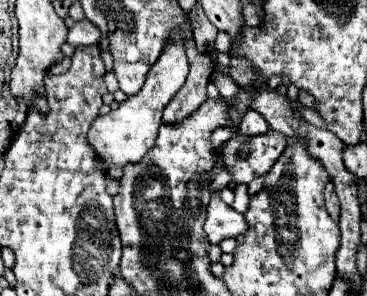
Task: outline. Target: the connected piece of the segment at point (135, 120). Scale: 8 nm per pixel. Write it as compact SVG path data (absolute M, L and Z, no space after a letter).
M175 28L169 34L169 40L167 40L159 60L149 68L143 88L137 94L129 96L125 102L121 102L121 106L117 110L111 110L107 116L99 116L89 128L89 134L87 134L89 144L95 148L105 170L111 164L125 166L127 162L139 162L145 156L145 152L155 144L157 130L163 122L161 120L163 108L175 96L175 92L183 86L187 72L189 72L189 62L185 56L183 30Z

